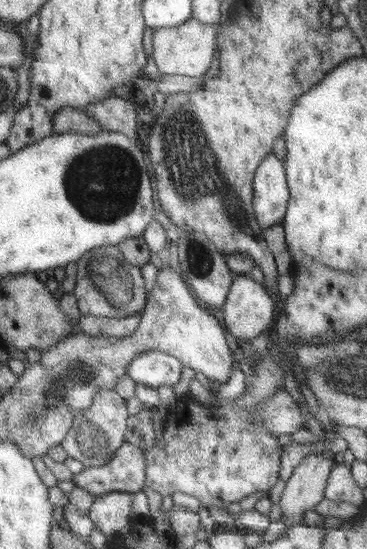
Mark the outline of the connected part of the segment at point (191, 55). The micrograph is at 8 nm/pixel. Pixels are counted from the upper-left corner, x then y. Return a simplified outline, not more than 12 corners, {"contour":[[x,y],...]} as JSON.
{"contour":[[221,22],[153,32],[161,74],[204,76]]}

